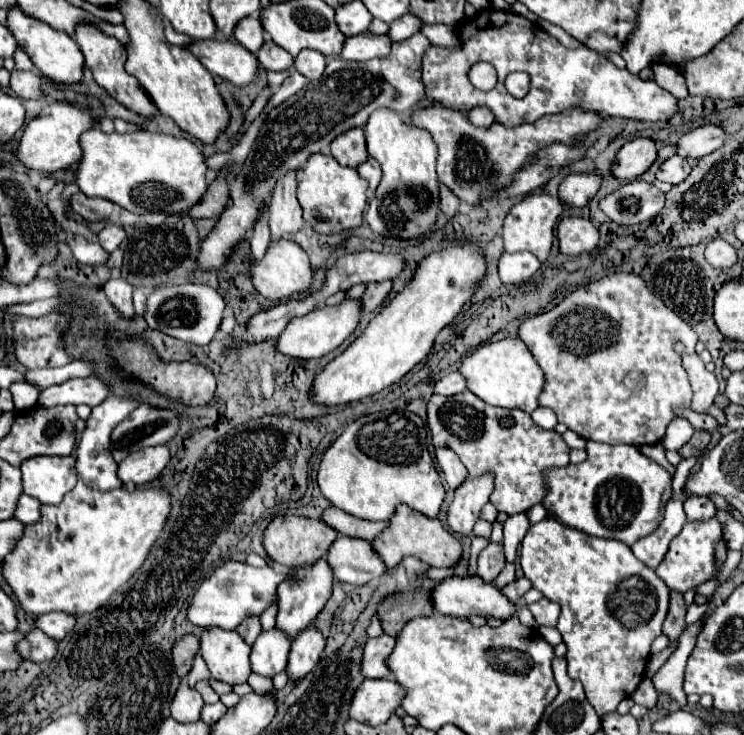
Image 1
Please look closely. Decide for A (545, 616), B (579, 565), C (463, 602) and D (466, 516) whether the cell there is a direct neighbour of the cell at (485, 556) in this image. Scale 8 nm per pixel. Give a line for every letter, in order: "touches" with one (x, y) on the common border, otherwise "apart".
A: apart
B: apart
C: touches (483, 580)
D: apart

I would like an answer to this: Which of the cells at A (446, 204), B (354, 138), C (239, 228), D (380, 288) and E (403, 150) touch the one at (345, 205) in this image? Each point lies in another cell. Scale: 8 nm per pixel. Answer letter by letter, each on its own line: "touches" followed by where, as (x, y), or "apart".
A: apart
B: touches (339, 162)
C: touches (308, 158)
D: apart
E: touches (365, 209)

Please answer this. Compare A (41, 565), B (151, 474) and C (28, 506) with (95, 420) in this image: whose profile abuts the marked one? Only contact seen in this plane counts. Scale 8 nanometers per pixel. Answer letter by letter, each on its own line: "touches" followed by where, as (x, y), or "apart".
A: touches (96, 488)
B: touches (118, 476)
C: apart

